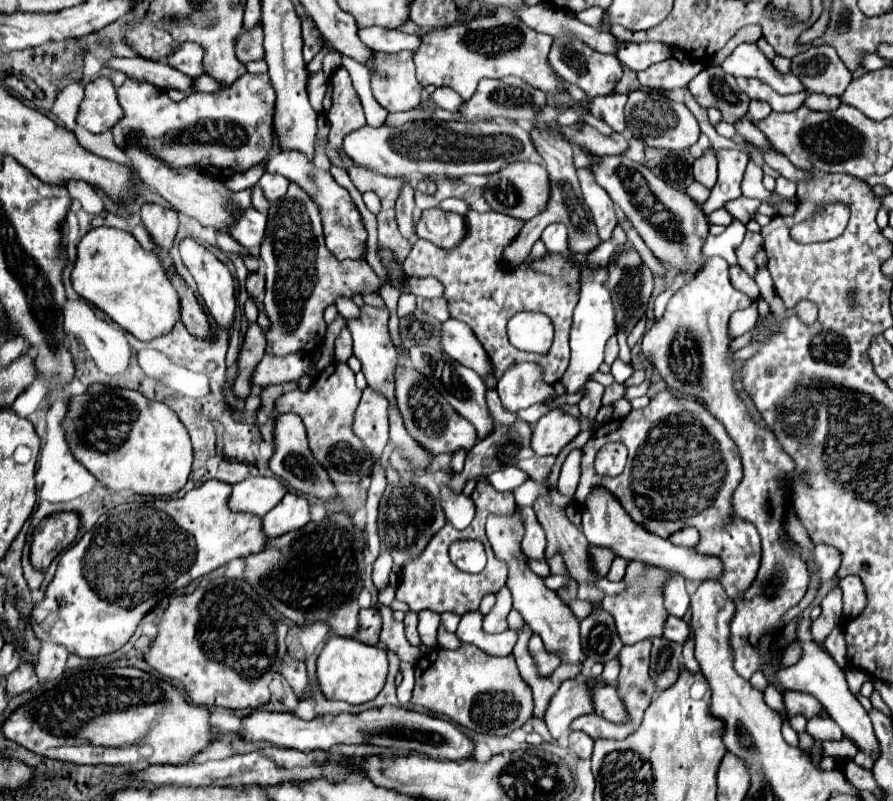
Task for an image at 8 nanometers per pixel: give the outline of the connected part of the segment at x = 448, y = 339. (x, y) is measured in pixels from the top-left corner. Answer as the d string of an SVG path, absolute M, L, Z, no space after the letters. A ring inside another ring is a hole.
M447 319L441 329L441 347L451 359L477 371L483 381L489 379L489 375L493 373L493 365L489 363L485 349L465 323L457 319Z

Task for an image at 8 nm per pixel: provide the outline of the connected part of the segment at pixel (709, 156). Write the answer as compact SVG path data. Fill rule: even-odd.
M711 151L693 163L693 177L697 183L705 185L707 189L711 189L715 185L715 181L717 181L717 159Z

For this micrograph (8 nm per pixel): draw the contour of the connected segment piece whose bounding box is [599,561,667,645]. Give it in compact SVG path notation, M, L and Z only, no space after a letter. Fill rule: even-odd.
M633 561L627 567L627 581L629 587L625 593L619 595L607 595L601 603L599 609L605 609L613 615L615 625L617 625L617 633L623 641L623 645L633 645L637 641L643 641L647 637L659 637L663 633L663 621L667 617L667 611L663 607L663 599L661 599L661 587L663 587L663 573L657 569L651 571L643 571L641 563Z

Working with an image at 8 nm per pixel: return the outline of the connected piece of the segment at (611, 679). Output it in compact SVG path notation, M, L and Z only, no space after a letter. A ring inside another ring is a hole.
M617 659L607 661L607 663L605 663L605 669L603 669L603 675L601 675L601 681L609 683L609 685L615 685L617 675L619 675L619 661L617 661Z

